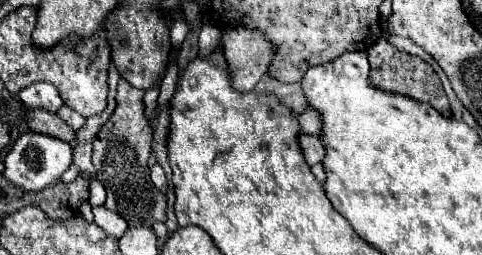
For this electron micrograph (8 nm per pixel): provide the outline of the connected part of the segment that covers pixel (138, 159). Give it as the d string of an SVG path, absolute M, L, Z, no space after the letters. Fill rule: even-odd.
M124 78L118 82L116 110L100 128L92 154L96 178L108 192L104 206L120 214L128 226L152 226L154 222L166 222L166 194L160 192L150 180L148 158L152 152L152 128L144 118L142 98L142 90L132 88Z

